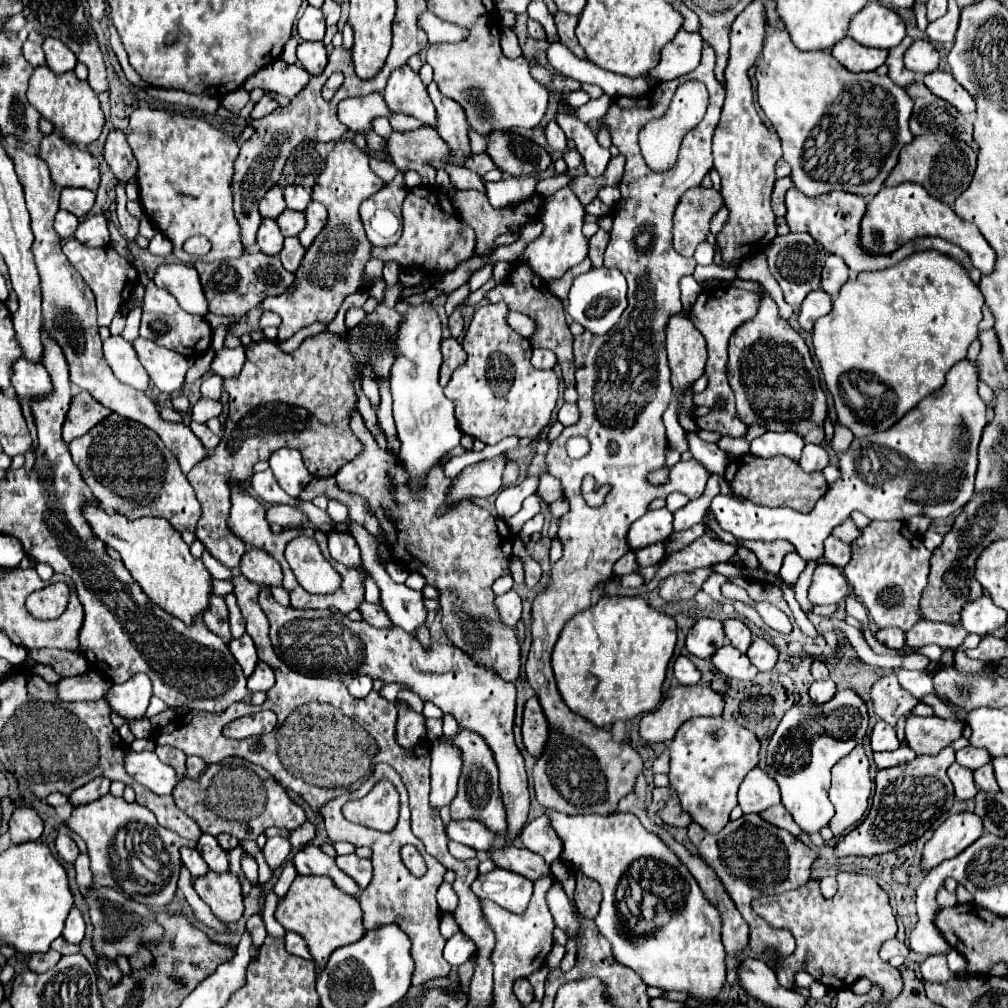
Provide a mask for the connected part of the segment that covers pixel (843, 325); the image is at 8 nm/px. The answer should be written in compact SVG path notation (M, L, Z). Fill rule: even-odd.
M936 251L914 253L888 269L864 271L850 281L854 283L846 283L840 289L832 311L816 321L812 337L816 359L834 399L838 423L848 427L854 437L866 437L890 429L920 399L944 385L948 369L966 357L968 345L978 337L984 297L952 257Z

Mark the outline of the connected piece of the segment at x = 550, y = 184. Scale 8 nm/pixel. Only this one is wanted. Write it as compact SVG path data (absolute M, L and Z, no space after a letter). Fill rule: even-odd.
M564 173L564 175L554 175L554 177L550 177L550 179L542 179L542 181L538 181L538 185L536 185L536 193L540 193L542 197L550 197L550 195L556 193L558 189L566 187L568 181L570 181L570 175L568 175L568 173Z

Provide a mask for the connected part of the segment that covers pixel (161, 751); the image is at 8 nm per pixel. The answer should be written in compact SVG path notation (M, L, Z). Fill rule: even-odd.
M158 745L156 747L156 755L160 757L160 761L172 766L176 772L179 780L186 777L186 758L180 749L174 747L166 747L166 745Z

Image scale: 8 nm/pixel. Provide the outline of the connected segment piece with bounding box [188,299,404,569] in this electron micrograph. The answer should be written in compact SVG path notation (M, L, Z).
M378 299L378 307L366 315L364 323L346 331L344 337L322 331L304 339L292 353L284 353L272 341L262 341L246 349L242 373L236 379L224 381L230 395L230 413L224 435L216 445L214 455L208 453L188 473L188 481L202 505L196 535L222 565L238 569L242 555L246 553L244 541L230 533L226 519L230 513L232 481L246 491L242 481L250 479L256 461L266 461L276 449L294 447L300 451L314 477L332 477L344 461L350 461L362 449L360 441L354 441L350 429L350 413L356 409L356 365L358 375L362 375L366 365L372 365L376 381L378 377L388 379L390 365L396 361L396 333L400 331L402 321L404 319L396 309L386 307L382 299Z

